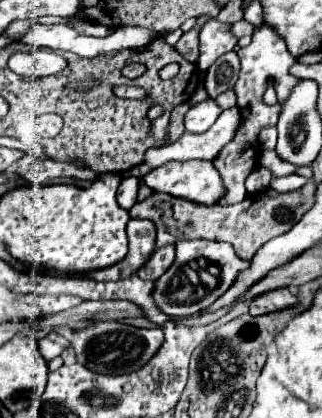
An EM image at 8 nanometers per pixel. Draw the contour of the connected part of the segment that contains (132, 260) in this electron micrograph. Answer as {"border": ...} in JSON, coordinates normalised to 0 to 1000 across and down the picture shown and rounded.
{"border":[[[404,524],[391,557],[398,557],[398,577],[404,577],[404,596],[398,596],[391,615],[342,639],[280,648],[286,667],[398,663],[398,658],[422,653],[453,629],[453,620],[472,610],[472,600],[478,600],[478,543],[472,543],[472,533],[460,533],[453,524]]]}

